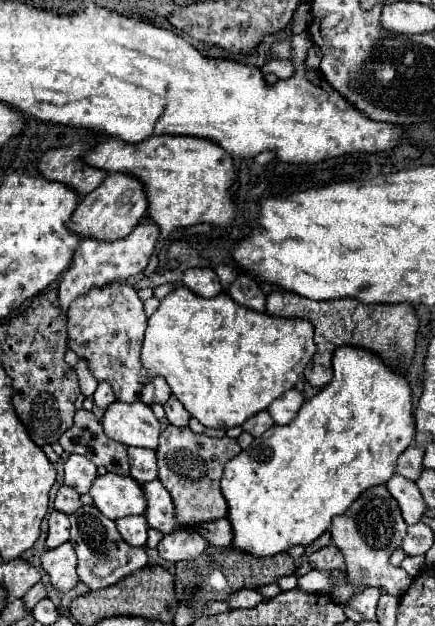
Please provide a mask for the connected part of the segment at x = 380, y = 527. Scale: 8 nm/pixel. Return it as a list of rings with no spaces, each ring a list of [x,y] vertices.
[[[378,484],[374,488],[368,488],[364,494],[360,494],[352,506],[348,508],[346,514],[336,516],[332,520],[332,542],[340,548],[340,552],[346,558],[346,576],[348,582],[344,586],[338,586],[334,590],[334,596],[338,604],[350,602],[352,596],[362,592],[366,586],[378,586],[394,596],[402,596],[406,592],[412,576],[404,572],[402,568],[396,568],[390,564],[390,554],[392,550],[400,548],[402,538],[406,536],[406,522],[400,514],[398,502],[392,498],[388,488],[384,484]]]

